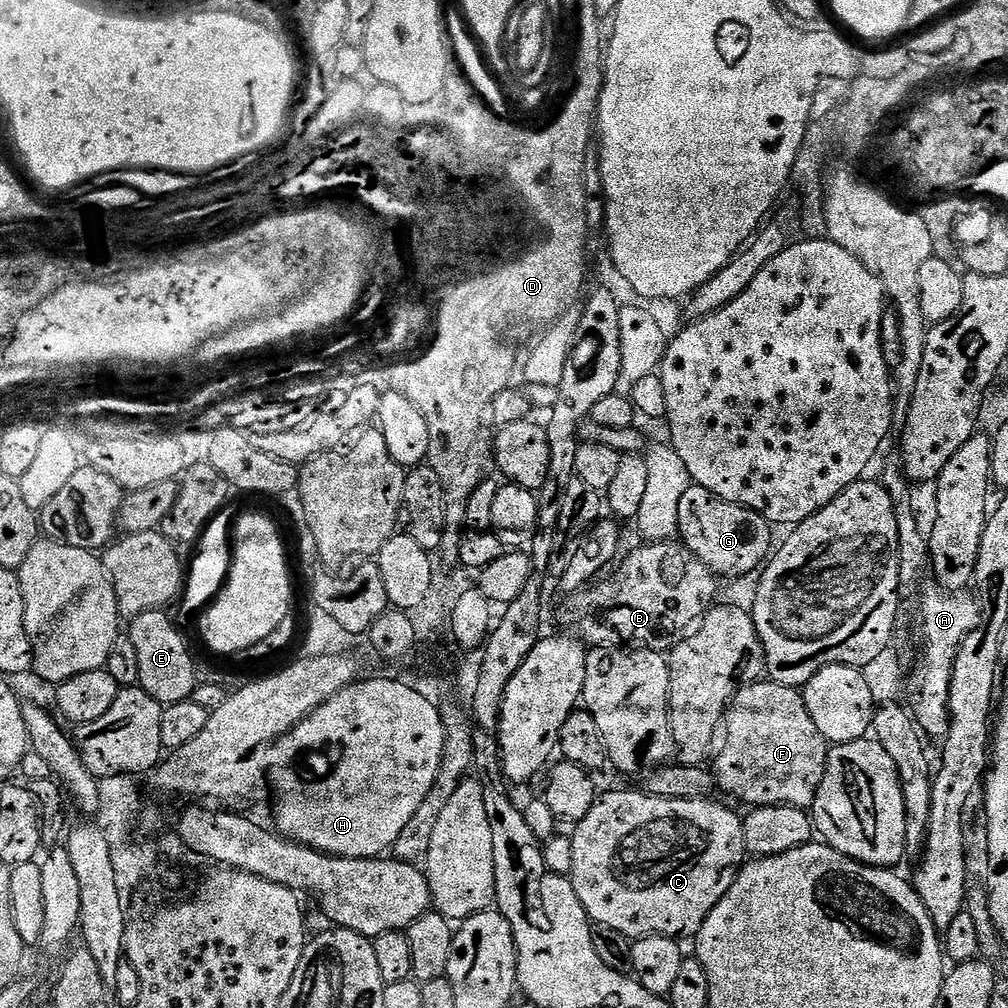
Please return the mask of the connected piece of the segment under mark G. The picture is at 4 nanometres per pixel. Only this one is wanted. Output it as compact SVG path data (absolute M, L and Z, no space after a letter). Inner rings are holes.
M693 486L682 494L682 502L678 502L678 526L682 543L720 578L755 573L769 559L774 548L774 528L766 518L754 510L726 502L705 488Z

